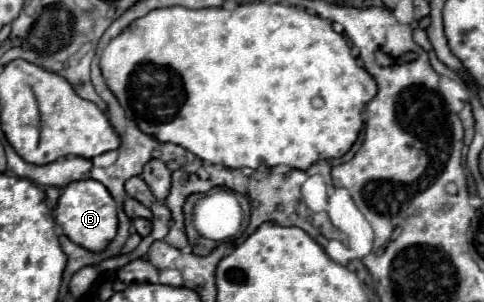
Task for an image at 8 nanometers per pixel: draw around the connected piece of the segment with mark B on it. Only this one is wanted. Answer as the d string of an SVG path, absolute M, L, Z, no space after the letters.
M85 178L85 180L77 180L77 182L71 182L69 186L65 186L61 190L57 208L53 212L55 212L57 224L63 228L63 234L71 242L79 244L85 250L93 250L95 254L105 250L105 246L109 246L109 242L117 234L119 220L117 220L115 200L111 198L109 190L97 180Z

